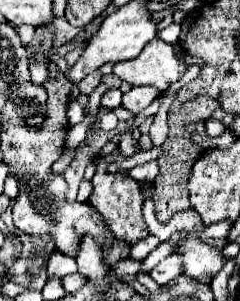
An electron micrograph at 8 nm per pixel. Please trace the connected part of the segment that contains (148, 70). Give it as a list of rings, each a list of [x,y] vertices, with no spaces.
[[[155,37],[135,59],[117,63],[113,73],[131,85],[151,85],[163,93],[187,71],[187,63],[181,61],[173,47]]]

